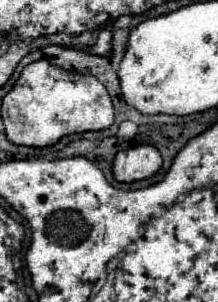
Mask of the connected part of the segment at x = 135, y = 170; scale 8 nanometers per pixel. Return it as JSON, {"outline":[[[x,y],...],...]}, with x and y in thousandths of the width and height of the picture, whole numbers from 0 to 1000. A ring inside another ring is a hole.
{"outline":[[[624,480],[541,500],[514,573],[532,599],[606,606],[697,586],[734,553],[743,553],[743,513],[706,480]]]}

